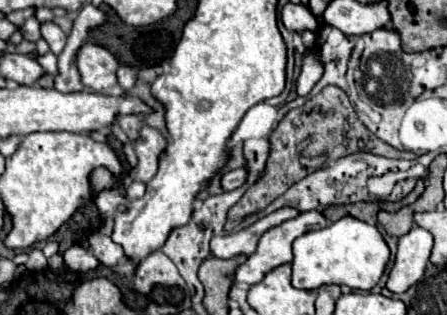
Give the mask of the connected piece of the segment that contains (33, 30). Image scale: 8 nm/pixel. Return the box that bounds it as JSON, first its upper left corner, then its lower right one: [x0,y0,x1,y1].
[19,17,41,41]

